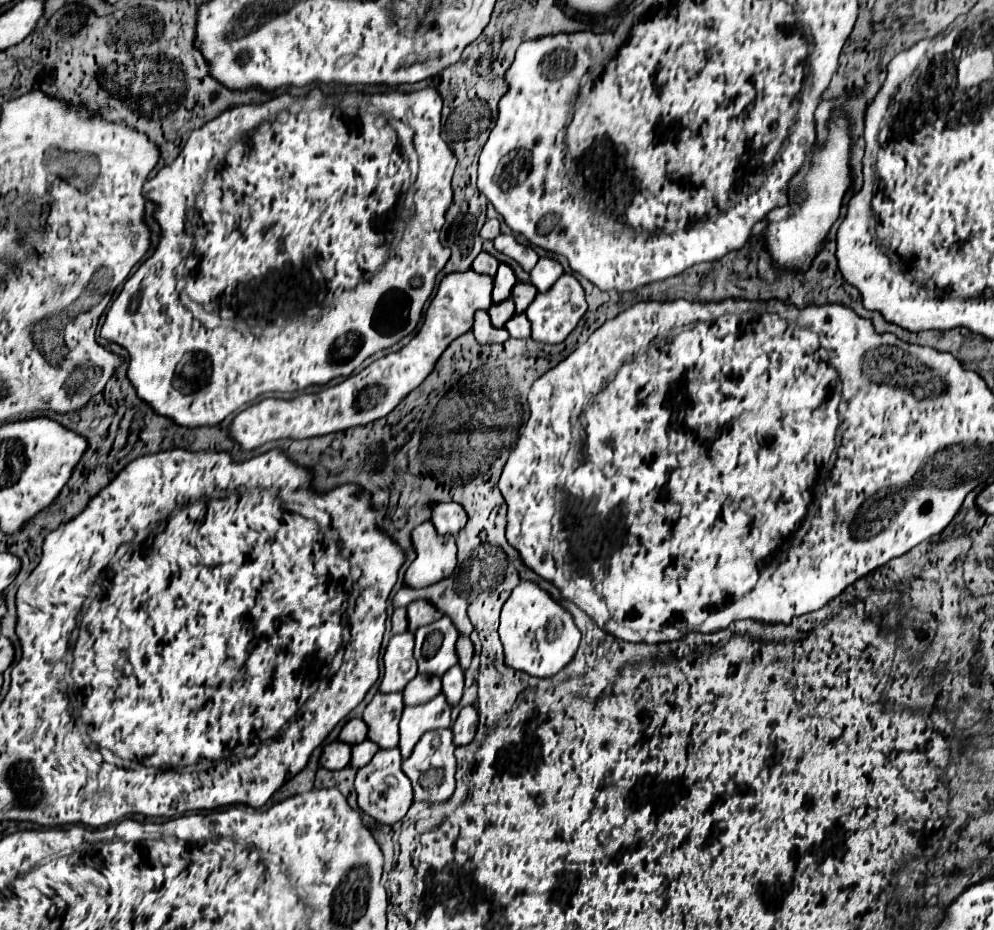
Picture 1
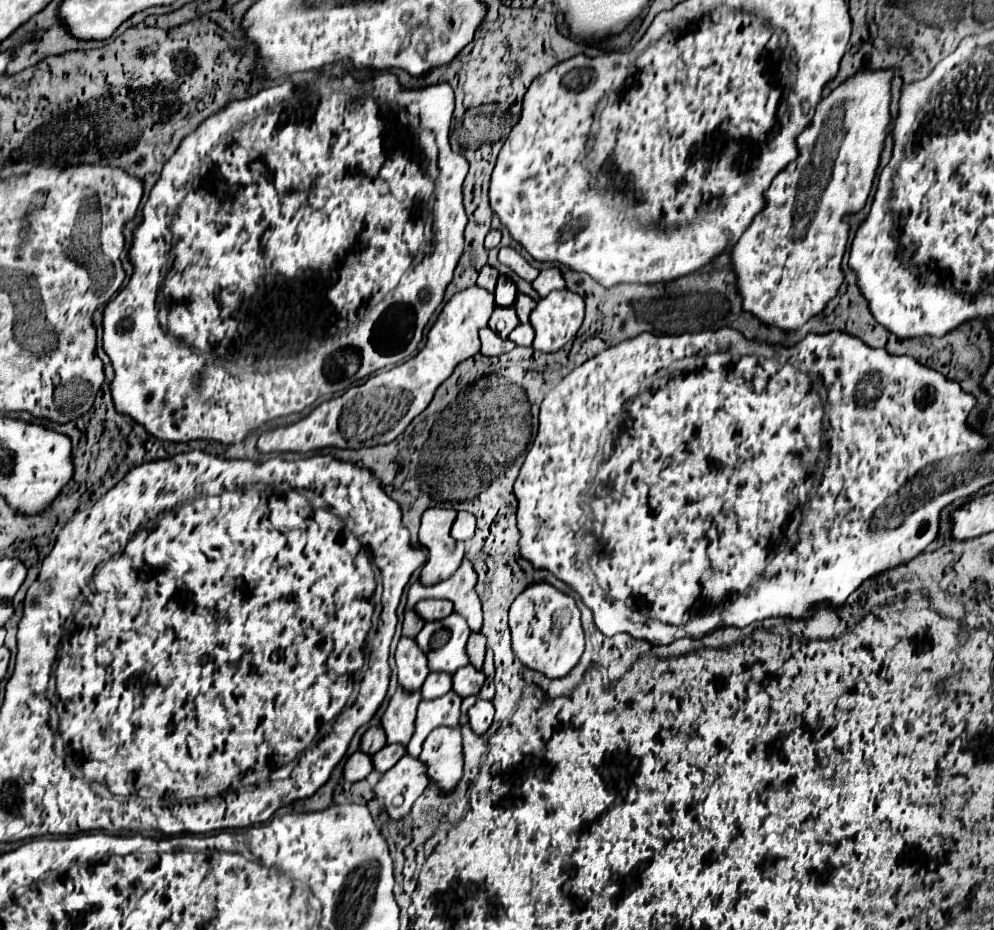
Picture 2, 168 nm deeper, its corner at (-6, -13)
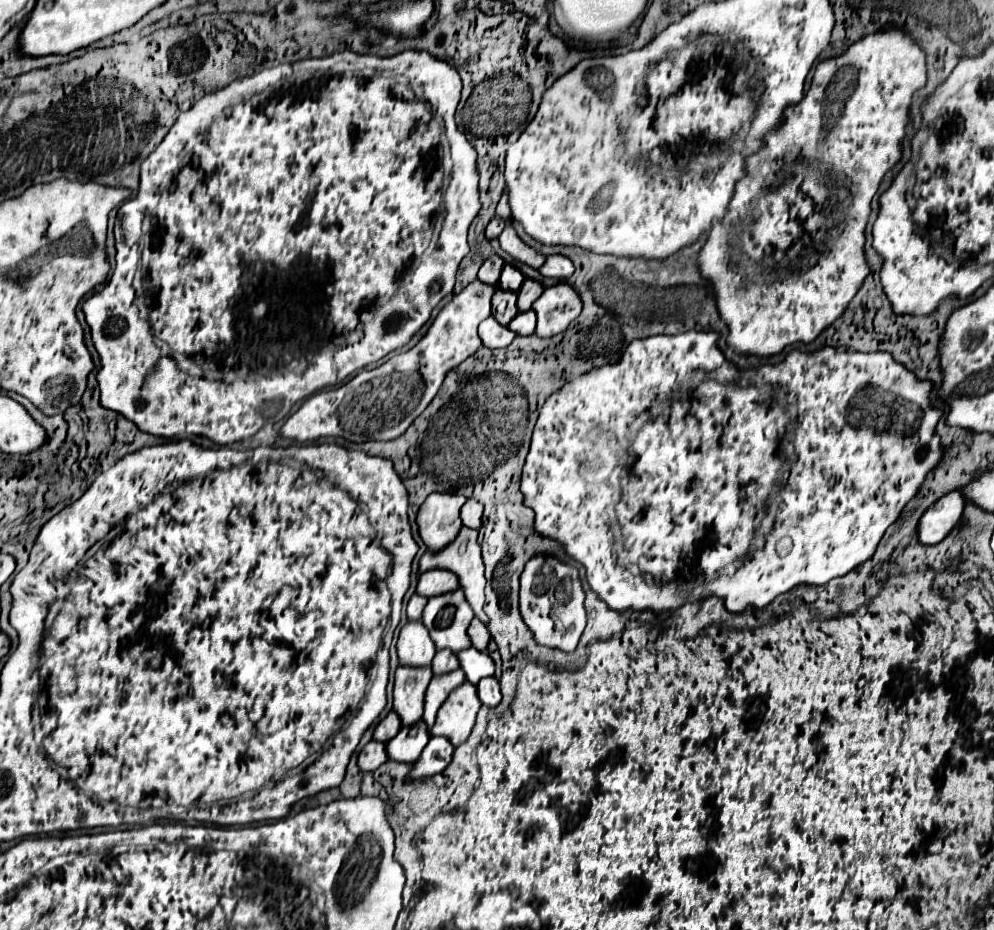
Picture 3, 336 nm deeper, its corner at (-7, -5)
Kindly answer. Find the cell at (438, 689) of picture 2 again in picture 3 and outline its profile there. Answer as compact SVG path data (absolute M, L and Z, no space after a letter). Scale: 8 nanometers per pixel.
M441 649L441 651L437 651L431 667L433 667L433 673L449 673L459 667L459 659L449 649Z

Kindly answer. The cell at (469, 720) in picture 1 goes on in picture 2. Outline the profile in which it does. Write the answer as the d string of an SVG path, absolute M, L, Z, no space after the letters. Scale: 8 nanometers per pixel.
M478 699L470 709L468 709L468 717L470 717L470 727L474 733L478 735L484 735L492 723L492 717L494 717L494 707L490 701L482 701Z

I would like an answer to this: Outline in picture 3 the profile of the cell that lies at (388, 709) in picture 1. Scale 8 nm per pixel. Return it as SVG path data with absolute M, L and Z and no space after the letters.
M409 665L397 667L393 687L393 711L399 713L405 727L421 719L425 691L431 677L433 677L431 667L409 667Z

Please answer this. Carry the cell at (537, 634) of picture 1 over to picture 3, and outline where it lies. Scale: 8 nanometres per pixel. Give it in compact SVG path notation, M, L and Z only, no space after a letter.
M537 553L527 561L521 573L521 615L525 625L533 631L535 641L545 647L557 647L561 651L575 651L579 637L585 629L585 591L579 573L573 565L565 565L555 555Z

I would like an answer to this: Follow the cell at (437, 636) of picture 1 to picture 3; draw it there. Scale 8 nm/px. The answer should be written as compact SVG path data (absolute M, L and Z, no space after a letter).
M461 587L453 593L431 597L421 617L437 649L451 649L453 653L471 647L471 639L467 635L471 619L473 609L469 607Z

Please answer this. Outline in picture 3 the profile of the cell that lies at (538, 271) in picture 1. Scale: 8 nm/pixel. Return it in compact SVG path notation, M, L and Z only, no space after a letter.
M549 255L547 261L539 267L539 271L545 277L555 277L555 279L569 279L573 275L573 263L569 257L563 255Z

